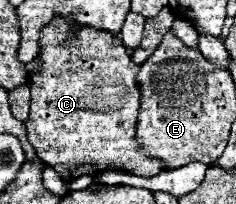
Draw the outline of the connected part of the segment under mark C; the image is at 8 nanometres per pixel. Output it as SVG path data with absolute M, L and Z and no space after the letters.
M68 16L52 18L42 30L38 40L40 52L36 60L40 68L28 76L28 88L32 94L30 100L30 116L26 120L28 142L38 152L38 158L52 166L64 180L72 182L84 174L100 174L108 166L120 166L132 174L152 176L160 172L164 166L150 156L140 152L140 146L134 140L136 134L136 118L140 108L140 90L136 84L136 62L132 62L124 44L112 34L104 30L96 30L92 26L74 26L74 20Z

